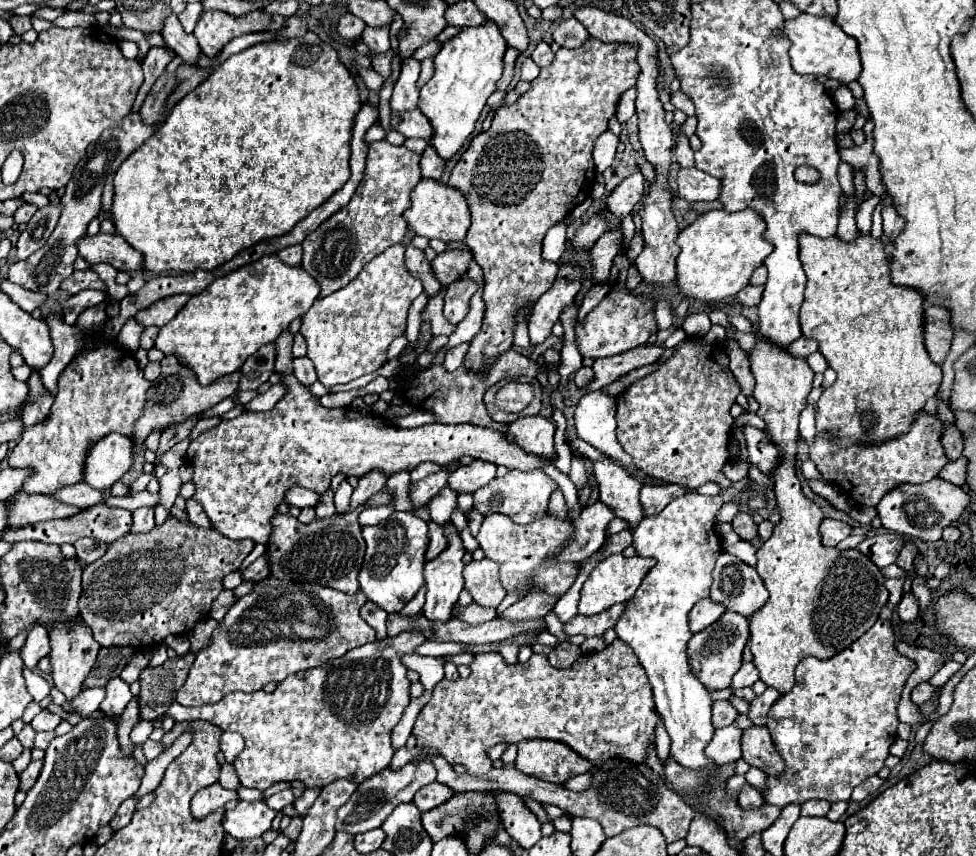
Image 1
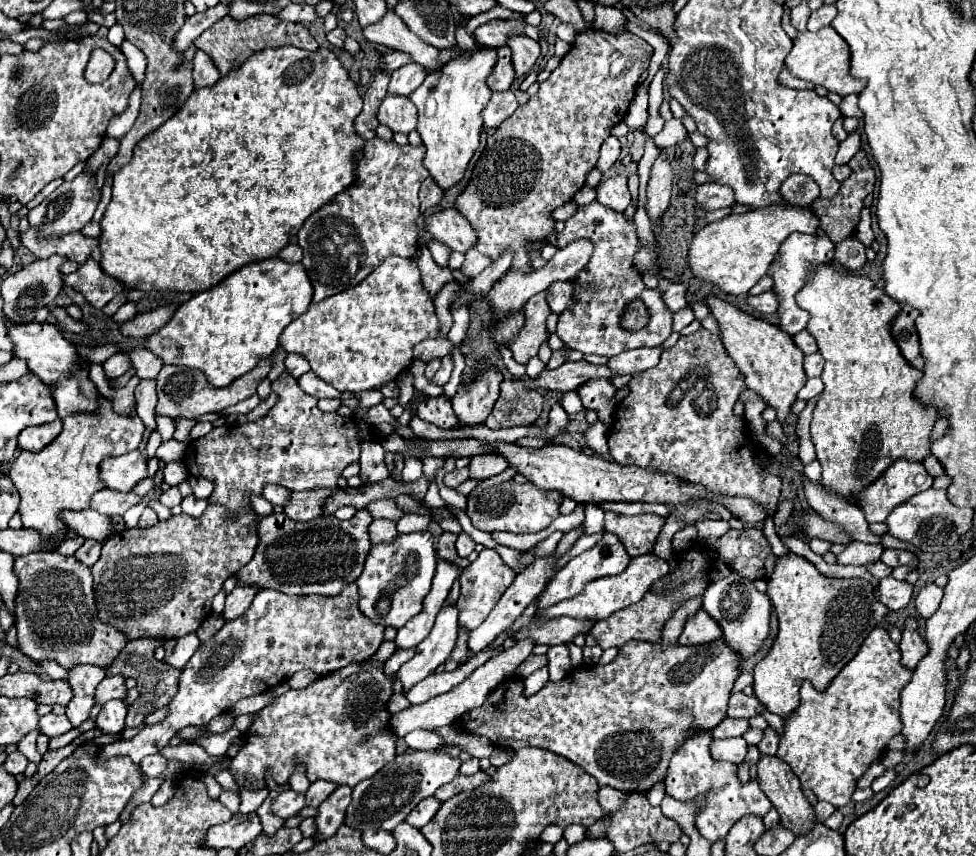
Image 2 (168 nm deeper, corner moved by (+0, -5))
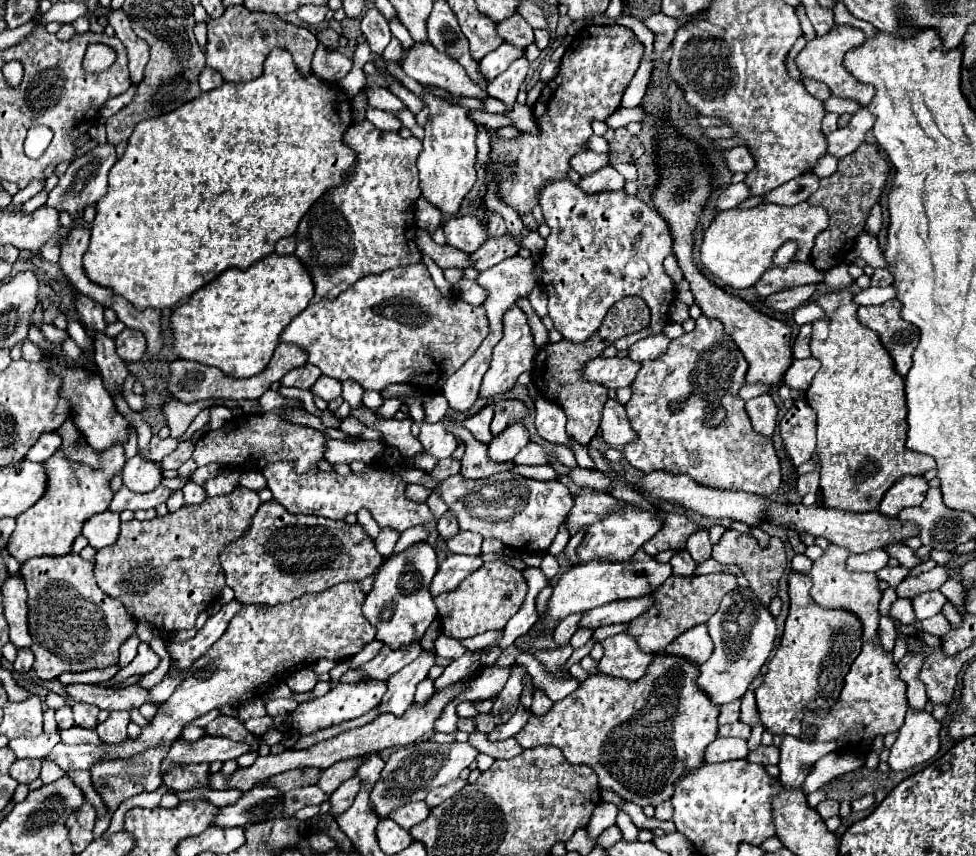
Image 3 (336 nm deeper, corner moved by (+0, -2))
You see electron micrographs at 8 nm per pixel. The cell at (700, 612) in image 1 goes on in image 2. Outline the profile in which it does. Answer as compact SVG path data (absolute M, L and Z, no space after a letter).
M699 609L699 613L695 613L695 617L691 617L691 621L687 621L681 637L679 637L679 645L699 645L699 643L709 643L719 639L723 633L719 629L719 623L707 615L703 609Z

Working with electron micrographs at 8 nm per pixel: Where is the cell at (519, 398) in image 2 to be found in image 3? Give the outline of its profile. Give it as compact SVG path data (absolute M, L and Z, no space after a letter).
M501 400L495 404L495 418L491 422L491 432L497 436L511 422L521 422L527 416L527 406L519 400Z

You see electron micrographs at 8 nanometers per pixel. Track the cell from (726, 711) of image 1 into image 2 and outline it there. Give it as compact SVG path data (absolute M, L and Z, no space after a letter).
M725 717L715 729L713 729L713 737L715 739L727 739L727 737L739 737L749 729L749 721L747 719L731 719Z

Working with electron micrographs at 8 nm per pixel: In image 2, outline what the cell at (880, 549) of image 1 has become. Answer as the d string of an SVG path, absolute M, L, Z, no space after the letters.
M883 561L867 563L867 565L865 565L865 569L867 569L875 579L883 579L883 577L887 577L887 575L891 573L891 567L889 567L889 565L885 565Z

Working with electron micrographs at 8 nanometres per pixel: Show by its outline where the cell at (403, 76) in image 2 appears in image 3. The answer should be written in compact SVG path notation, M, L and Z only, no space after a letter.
M391 38L389 46L387 46L385 52L383 52L383 58L385 58L385 60L393 60L393 62L397 64L397 60L401 58L401 42L399 42L397 38Z

